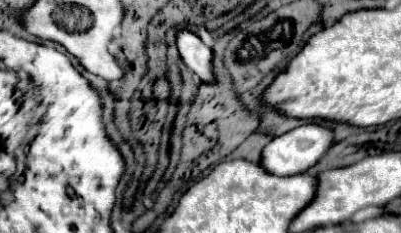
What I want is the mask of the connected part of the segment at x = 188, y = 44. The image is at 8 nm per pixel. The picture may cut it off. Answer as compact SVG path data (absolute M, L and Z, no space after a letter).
M181 31L177 35L177 47L183 57L187 69L197 73L201 81L215 83L215 65L213 65L213 51L193 33Z

